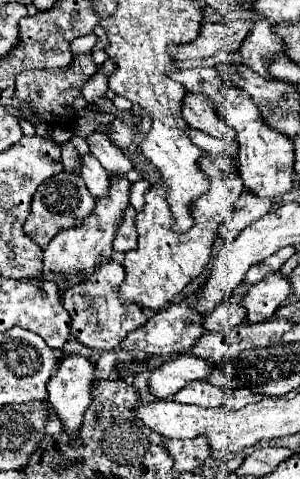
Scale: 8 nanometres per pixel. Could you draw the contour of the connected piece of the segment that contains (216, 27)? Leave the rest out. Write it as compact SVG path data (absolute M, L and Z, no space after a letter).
M234 20L226 24L202 24L200 34L196 40L188 44L170 44L166 46L168 54L174 60L194 60L194 58L208 58L222 48L240 50L242 40L248 36L252 28L250 20Z

